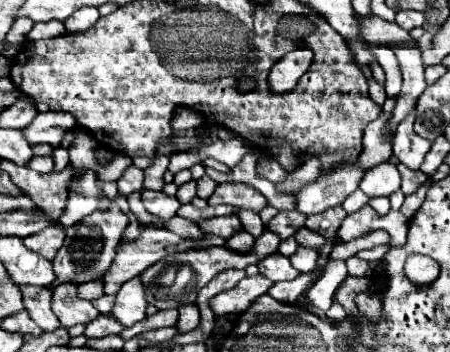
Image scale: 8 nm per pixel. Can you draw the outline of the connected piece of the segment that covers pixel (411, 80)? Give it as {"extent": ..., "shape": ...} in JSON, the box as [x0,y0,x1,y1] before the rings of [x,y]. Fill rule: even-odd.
{"extent":[387,47,427,135],"shape":[[[393,47],[399,67],[403,71],[403,89],[397,97],[397,105],[393,109],[391,119],[387,121],[387,131],[389,135],[397,129],[397,125],[415,109],[415,101],[419,99],[419,95],[423,93],[423,89],[427,87],[425,77],[423,77],[423,63],[421,63],[421,55],[413,49],[401,49],[401,47]]]}

